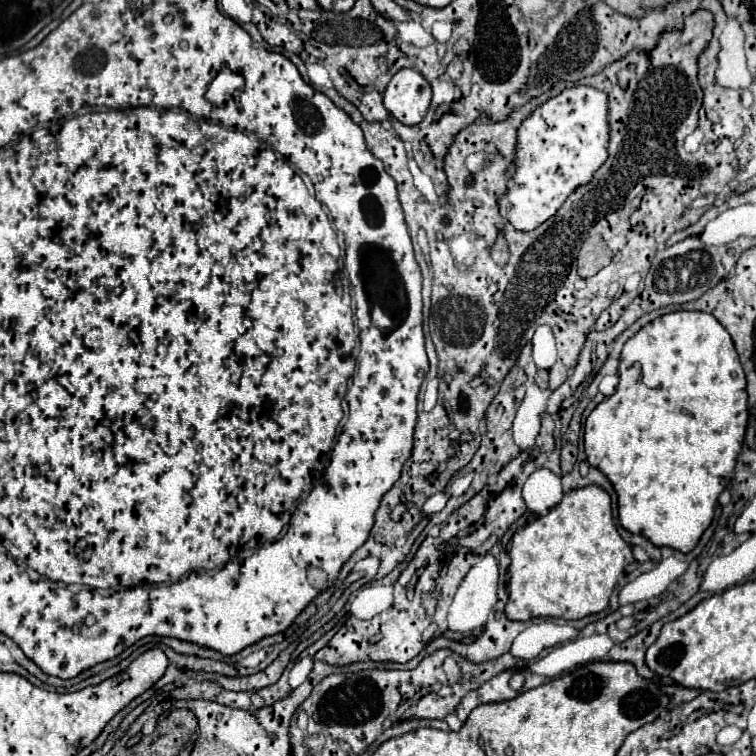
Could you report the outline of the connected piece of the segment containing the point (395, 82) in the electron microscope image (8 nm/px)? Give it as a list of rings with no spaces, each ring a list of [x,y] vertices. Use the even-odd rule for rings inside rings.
[[[402,68],[386,86],[384,108],[404,126],[416,126],[426,116],[430,98],[432,90],[426,78],[412,68]]]

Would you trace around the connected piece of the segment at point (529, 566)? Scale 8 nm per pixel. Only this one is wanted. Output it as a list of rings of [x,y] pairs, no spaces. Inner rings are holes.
[[[584,486],[570,490],[558,506],[548,514],[538,516],[526,528],[518,530],[510,542],[510,582],[506,616],[510,620],[530,620],[538,616],[578,620],[588,614],[598,614],[608,608],[610,594],[624,568],[634,562],[632,548],[622,540],[612,518],[612,500],[600,486]]]

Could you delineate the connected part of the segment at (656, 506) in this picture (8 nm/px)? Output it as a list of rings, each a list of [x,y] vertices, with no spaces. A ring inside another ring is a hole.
[[[678,310],[678,312],[662,314],[656,320],[648,322],[638,334],[634,334],[624,344],[622,354],[620,354],[618,376],[620,376],[620,384],[618,384],[616,392],[610,398],[606,398],[604,402],[600,402],[590,412],[590,416],[586,418],[586,424],[584,424],[584,450],[586,450],[588,464],[602,470],[608,476],[608,480],[612,482],[612,486],[614,486],[614,490],[618,494],[618,508],[620,508],[618,520],[626,530],[630,530],[632,534],[646,536],[656,546],[670,546],[670,548],[676,548],[680,552],[690,552],[698,544],[702,532],[712,522],[718,494],[732,480],[732,472],[734,472],[734,466],[736,466],[736,456],[738,456],[738,452],[742,448],[746,422],[749,419],[749,408],[748,404],[746,404],[746,400],[748,400],[748,396],[746,396],[746,378],[744,378],[744,370],[740,366],[738,354],[734,350],[734,342],[730,338],[730,334],[724,330],[724,326],[708,312]]]

